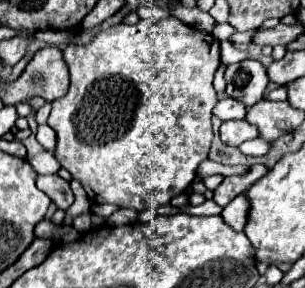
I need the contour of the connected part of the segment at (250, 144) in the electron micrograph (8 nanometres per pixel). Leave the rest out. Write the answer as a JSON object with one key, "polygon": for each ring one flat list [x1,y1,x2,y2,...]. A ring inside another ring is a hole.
{"polygon":[[256,137,256,139,250,139,250,141,244,141,240,147,238,147,246,157,262,157,270,151,270,141,264,141,262,137]]}

